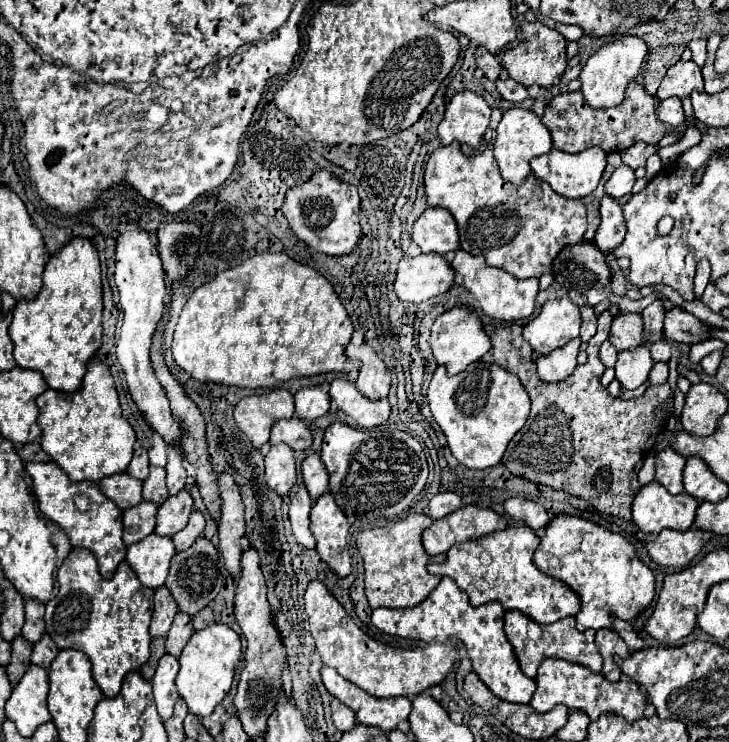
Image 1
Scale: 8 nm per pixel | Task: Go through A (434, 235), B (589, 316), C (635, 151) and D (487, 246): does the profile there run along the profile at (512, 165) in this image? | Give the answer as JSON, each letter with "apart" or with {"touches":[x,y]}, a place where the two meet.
{"A":"apart","B":"apart","C":"apart","D":{"touches":[500,172]}}

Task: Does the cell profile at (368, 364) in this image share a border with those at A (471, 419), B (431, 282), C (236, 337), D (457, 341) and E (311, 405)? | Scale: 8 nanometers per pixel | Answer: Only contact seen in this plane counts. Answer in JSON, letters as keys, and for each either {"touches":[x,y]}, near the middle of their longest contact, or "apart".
{"A":"apart","B":"apart","C":{"touches":[350,358]},"D":"apart","E":"apart"}

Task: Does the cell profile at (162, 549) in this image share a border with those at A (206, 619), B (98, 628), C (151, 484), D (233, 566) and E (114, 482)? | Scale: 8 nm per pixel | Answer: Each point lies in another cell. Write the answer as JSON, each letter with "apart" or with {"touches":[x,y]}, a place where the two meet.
{"A":"apart","B":{"touches":[137,576]},"C":"apart","D":"apart","E":"apart"}

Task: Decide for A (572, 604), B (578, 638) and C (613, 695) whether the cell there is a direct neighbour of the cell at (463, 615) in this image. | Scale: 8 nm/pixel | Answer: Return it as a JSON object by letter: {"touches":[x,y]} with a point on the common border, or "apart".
{"A":{"touches":[468,596]},"B":{"touches":[513,649]},"C":{"touches":[533,691]}}

